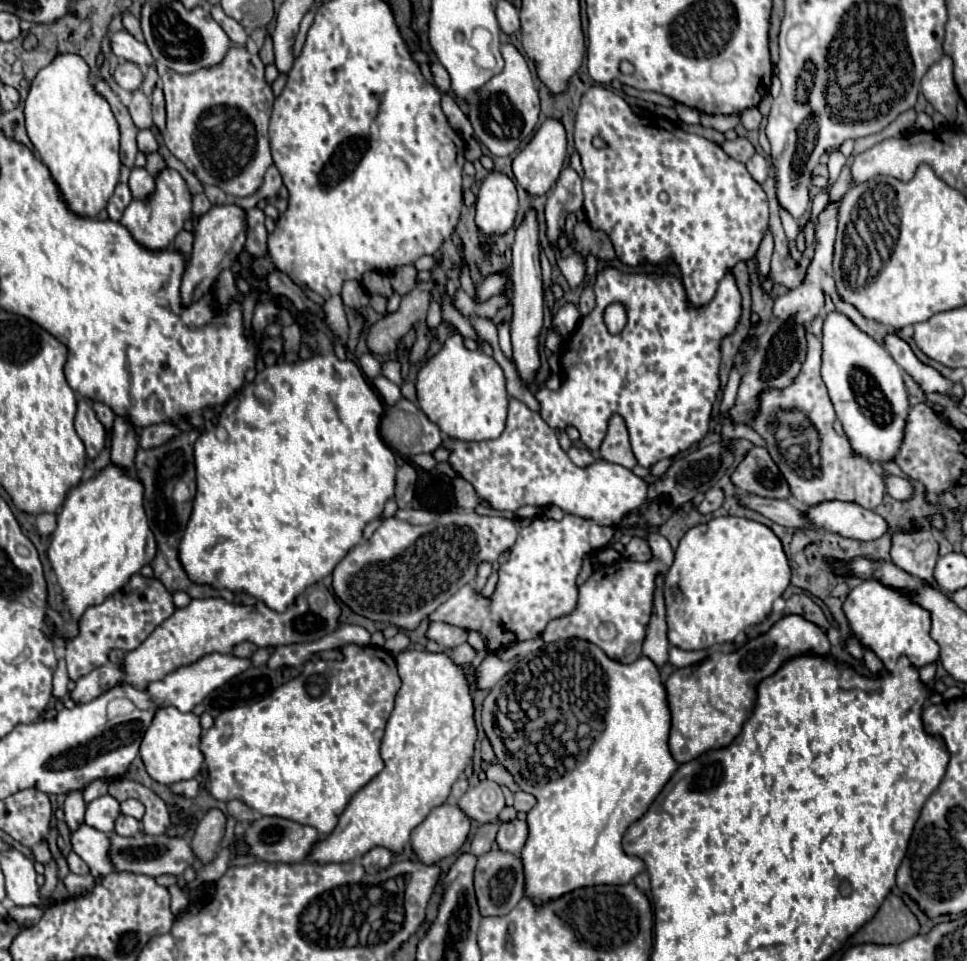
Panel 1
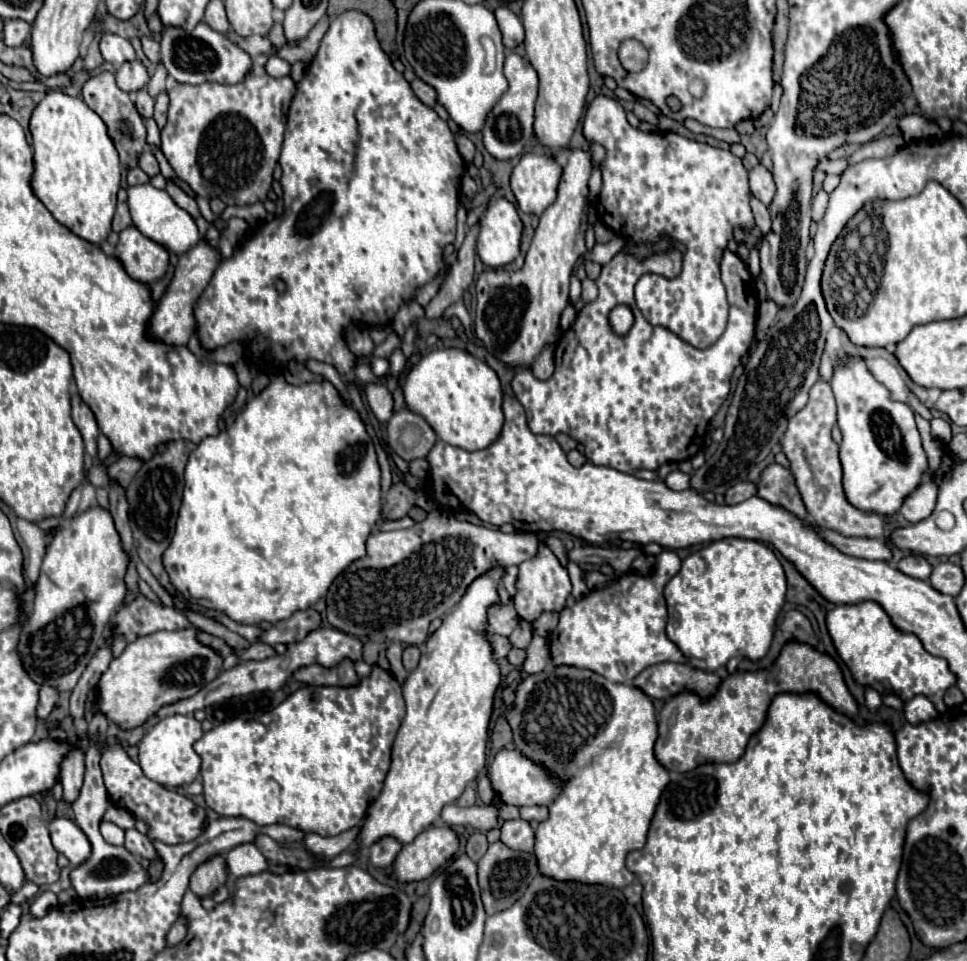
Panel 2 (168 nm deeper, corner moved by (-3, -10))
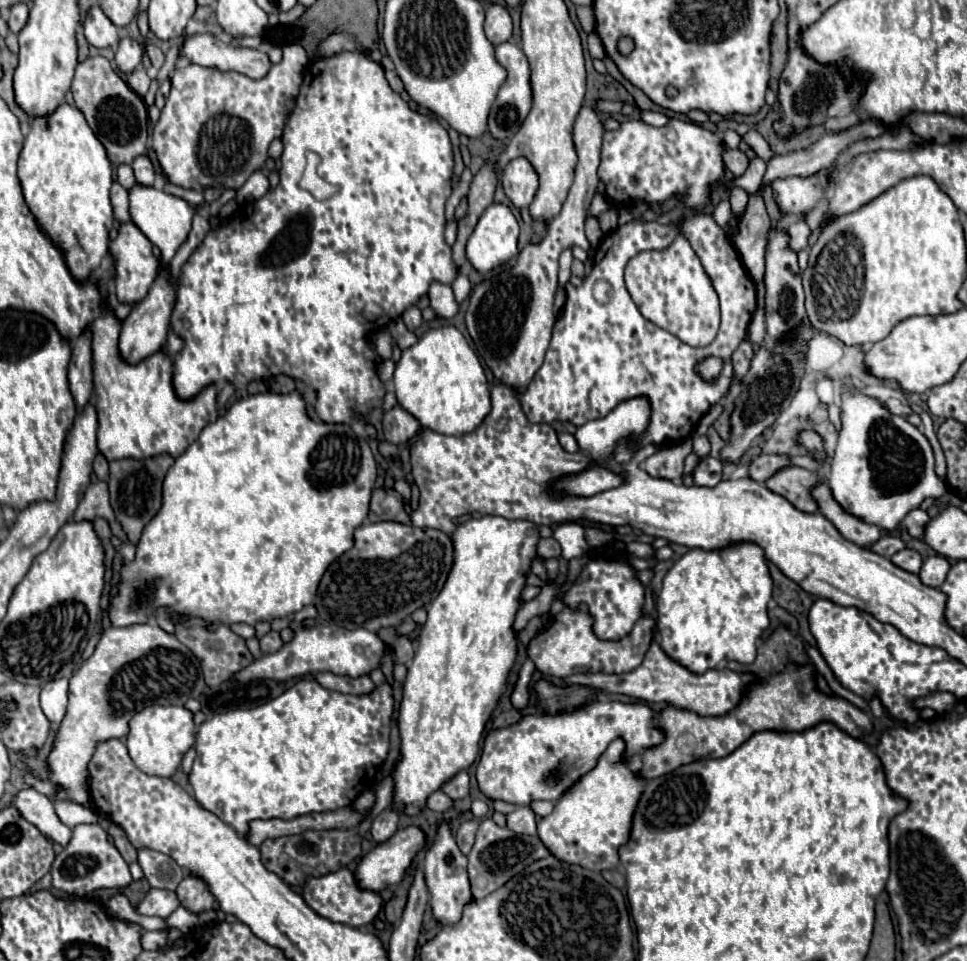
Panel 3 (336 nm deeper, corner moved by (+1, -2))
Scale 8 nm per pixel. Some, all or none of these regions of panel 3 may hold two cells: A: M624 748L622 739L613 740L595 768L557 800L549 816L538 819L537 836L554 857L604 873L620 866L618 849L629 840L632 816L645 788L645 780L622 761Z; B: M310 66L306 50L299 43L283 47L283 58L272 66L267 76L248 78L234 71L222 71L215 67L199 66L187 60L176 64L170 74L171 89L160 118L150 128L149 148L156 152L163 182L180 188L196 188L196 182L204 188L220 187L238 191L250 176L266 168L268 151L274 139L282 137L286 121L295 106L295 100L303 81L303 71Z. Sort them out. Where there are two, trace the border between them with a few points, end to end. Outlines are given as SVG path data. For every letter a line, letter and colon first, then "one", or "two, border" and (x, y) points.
A: one
B: one

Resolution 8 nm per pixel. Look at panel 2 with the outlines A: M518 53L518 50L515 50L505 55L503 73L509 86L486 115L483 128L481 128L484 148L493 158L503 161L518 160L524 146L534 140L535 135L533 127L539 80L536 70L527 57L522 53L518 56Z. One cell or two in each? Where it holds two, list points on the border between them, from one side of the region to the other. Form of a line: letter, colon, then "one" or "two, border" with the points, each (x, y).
A: one

